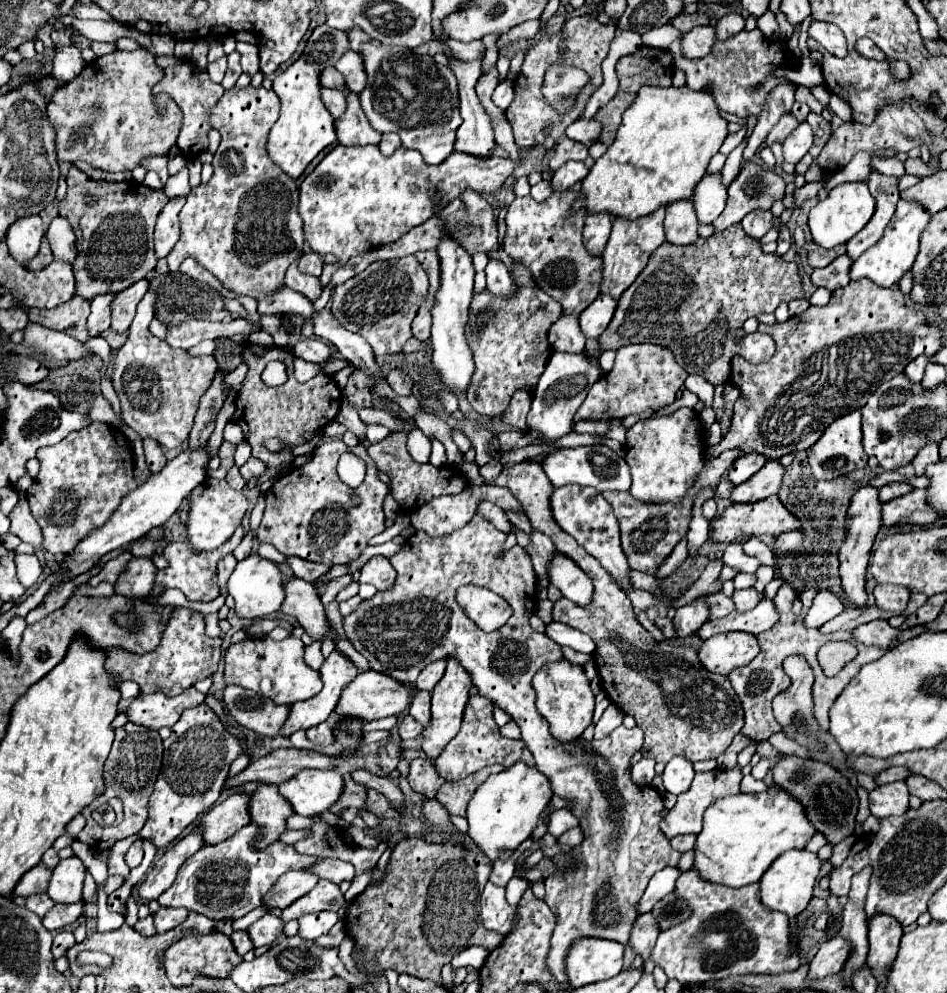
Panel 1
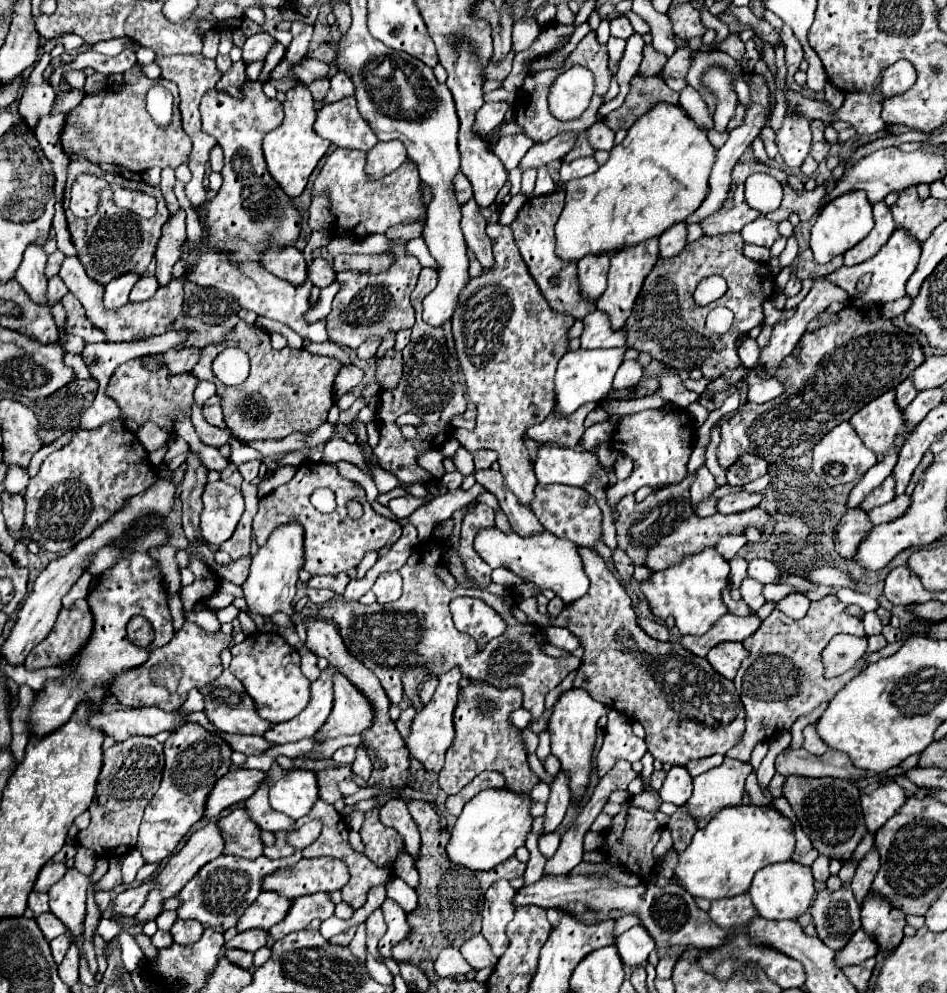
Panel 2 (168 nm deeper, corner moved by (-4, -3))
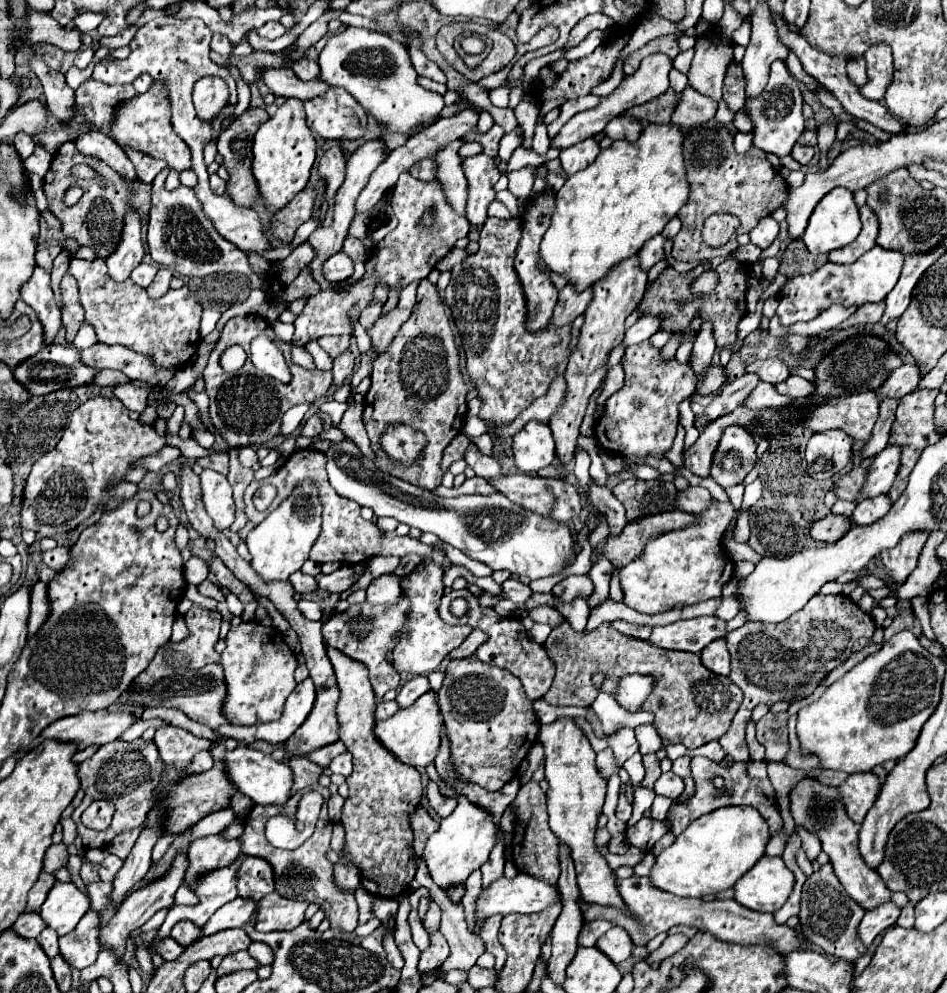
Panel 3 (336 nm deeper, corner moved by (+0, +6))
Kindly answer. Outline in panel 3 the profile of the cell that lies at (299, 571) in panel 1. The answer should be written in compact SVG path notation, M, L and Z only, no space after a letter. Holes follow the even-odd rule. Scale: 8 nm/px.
M343 565L339 571L335 571L331 575L323 575L321 573L315 579L317 579L319 589L341 595L341 593L345 593L347 589L353 587L353 583L355 583L355 569L351 565Z

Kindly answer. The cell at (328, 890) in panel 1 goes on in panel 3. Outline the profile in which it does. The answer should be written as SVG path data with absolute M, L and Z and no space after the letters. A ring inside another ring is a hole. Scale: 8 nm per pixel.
M269 893L257 903L255 929L263 933L291 931L303 921L305 909L307 909L305 901L283 899L277 893Z

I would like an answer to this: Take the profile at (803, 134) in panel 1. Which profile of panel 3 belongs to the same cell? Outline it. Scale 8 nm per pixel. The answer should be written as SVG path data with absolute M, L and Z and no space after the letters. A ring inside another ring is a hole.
M777 59L775 63L771 63L769 81L767 87L763 89L763 95L759 95L759 99L751 99L751 103L745 103L749 119L753 123L753 145L765 153L775 153L777 157L789 155L799 135L805 129L801 105L803 105L803 95L799 83L791 77L785 63Z

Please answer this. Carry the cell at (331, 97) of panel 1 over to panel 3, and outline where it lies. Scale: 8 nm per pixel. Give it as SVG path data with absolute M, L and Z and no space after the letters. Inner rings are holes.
M307 57L299 59L297 63L293 63L291 69L293 69L295 75L297 75L299 79L303 79L303 81L313 81L313 79L319 75L319 65L317 65L317 61L311 61L311 59L307 59Z

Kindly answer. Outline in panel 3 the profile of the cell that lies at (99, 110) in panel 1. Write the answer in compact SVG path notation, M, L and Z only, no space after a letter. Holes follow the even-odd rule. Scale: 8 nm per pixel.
M153 83L153 87L147 93L137 95L135 99L129 99L117 107L117 117L115 117L111 133L121 147L129 145L145 155L163 159L163 161L167 161L167 165L171 169L181 173L185 169L191 169L191 151L179 139L179 135L175 135L169 119L171 119L171 107L169 107L167 95L163 91L163 83Z

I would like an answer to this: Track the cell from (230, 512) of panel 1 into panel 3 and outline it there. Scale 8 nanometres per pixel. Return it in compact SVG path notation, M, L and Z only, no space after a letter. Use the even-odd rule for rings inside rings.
M205 469L201 473L201 489L205 511L213 519L215 527L225 531L235 521L235 505L231 497L231 485L225 475Z

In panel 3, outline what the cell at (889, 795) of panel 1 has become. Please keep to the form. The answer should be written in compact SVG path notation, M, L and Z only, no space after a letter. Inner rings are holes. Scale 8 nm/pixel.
M855 773L839 785L839 797L853 823L863 823L863 817L873 807L881 783L873 773Z

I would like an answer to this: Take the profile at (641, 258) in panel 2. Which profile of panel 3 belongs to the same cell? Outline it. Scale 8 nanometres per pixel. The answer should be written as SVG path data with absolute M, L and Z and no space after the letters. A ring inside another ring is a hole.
M637 255L619 263L605 279L601 279L593 285L593 299L583 313L585 323L581 327L579 343L571 351L567 371L565 371L567 399L563 401L559 411L555 411L555 415L549 419L549 427L551 427L553 439L555 439L555 455L561 465L567 465L575 457L579 425L585 417L589 397L595 393L595 389L605 379L609 353L613 347L617 347L623 341L623 335L625 335L623 323L633 313L633 309L639 305L639 301L645 293L645 285L647 285L647 273L641 271Z

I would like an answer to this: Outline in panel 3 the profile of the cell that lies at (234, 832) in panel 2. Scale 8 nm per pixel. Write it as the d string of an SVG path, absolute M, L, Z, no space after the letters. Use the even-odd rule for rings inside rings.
M211 835L193 841L187 853L187 887L195 891L195 879L199 879L199 875L207 875L207 871L215 871L217 867L229 867L239 857L239 847L239 839L225 841L221 835Z

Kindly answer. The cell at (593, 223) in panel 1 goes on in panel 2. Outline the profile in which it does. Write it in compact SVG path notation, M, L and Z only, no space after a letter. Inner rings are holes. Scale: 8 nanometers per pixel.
M609 254L603 256L585 256L579 260L579 286L581 294L589 300L597 300L607 288L607 272L609 272Z

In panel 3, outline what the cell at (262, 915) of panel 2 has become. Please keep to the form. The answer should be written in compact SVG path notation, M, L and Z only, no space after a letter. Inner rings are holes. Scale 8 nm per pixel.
M235 899L231 903L227 903L225 907L221 907L219 911L215 911L215 915L203 925L201 935L215 935L219 931L225 929L233 929L233 927L243 927L257 911L257 903L251 899Z

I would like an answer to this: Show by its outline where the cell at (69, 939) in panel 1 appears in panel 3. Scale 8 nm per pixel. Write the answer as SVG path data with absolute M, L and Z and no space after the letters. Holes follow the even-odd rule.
M47 927L47 929L37 937L37 943L41 945L41 949L45 951L45 955L47 955L49 959L57 957L57 953L59 953L59 947L57 947L57 933L55 933L53 929Z

